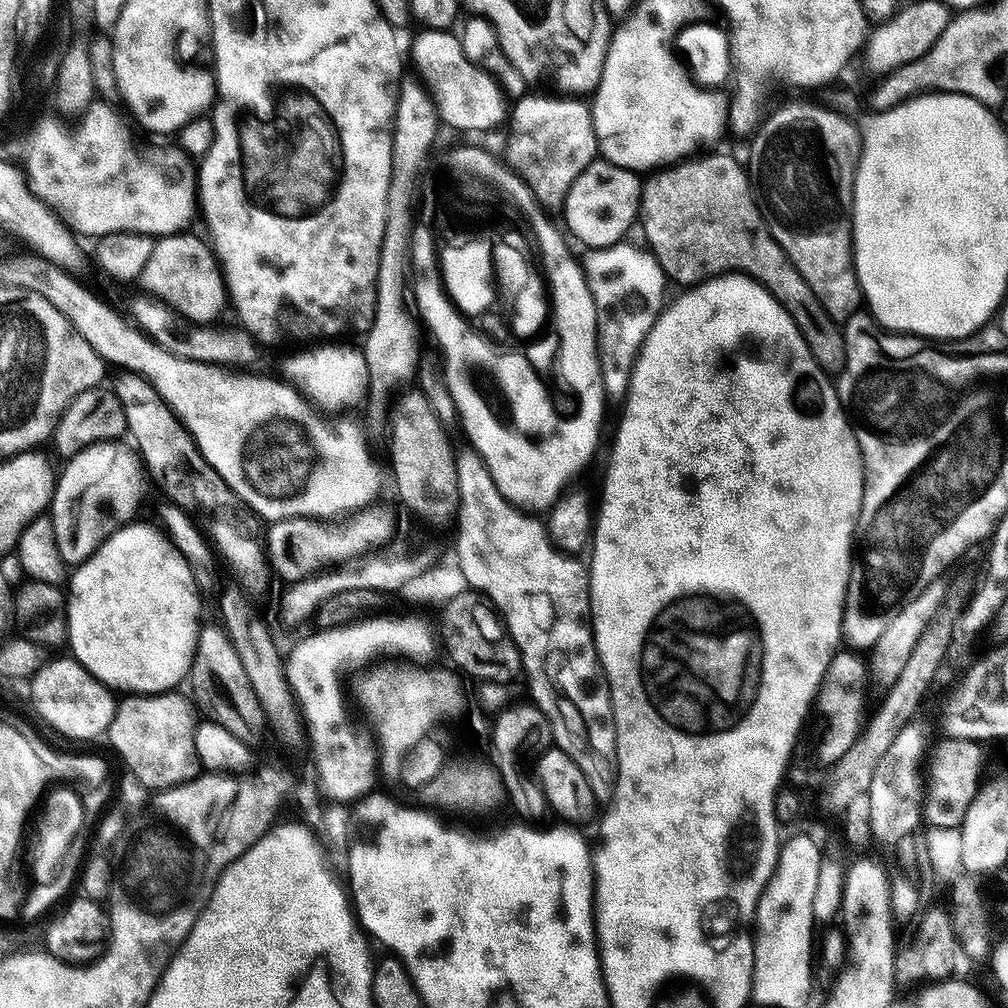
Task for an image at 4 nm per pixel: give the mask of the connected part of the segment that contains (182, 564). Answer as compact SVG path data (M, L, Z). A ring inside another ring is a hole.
M132 522L117 529L88 560L85 560L83 564L75 569L76 581L72 585L69 583L66 588L66 611L68 613L67 643L69 645L72 644L71 655L77 662L94 678L98 678L101 682L108 685L109 689L125 688L123 691L128 694L159 694L180 686L176 684L183 685L188 671L192 668L192 659L196 653L196 637L199 636L202 627L199 600L202 594L197 589L196 579L190 570L187 558L172 543L171 539L163 531L160 533L158 529L151 528L148 524L136 523Z

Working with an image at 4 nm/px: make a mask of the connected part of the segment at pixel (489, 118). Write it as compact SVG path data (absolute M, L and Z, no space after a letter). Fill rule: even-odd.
M424 30L421 33L412 44L412 60L420 71L416 72L436 106L439 119L464 132L484 132L503 120L505 123L504 93L480 65L466 58L459 39L448 30Z

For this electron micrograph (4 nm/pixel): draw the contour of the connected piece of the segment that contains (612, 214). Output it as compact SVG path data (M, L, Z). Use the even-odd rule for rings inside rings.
M597 158L592 161L590 166L586 166L586 170L582 170L582 174L578 174L578 178L574 182L574 186L570 186L570 190L564 199L562 215L568 223L568 228L581 240L582 243L588 244L589 249L593 248L609 248L611 244L621 243L625 239L624 236L628 232L631 224L635 225L638 220L640 211L640 190L642 180L635 172L631 172L628 168L623 168L617 164L603 158Z

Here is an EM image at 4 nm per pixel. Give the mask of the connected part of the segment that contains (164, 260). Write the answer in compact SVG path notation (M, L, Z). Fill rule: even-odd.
M173 234L156 240L150 254L150 262L142 270L138 281L139 287L149 297L167 305L191 320L193 324L211 325L212 320L226 308L226 285L223 271L217 261L215 251L208 248L196 236Z

